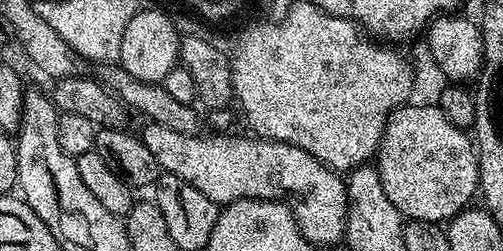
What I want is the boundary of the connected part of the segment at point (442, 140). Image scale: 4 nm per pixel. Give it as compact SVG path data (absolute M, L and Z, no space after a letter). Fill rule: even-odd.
M413 103L390 112L375 148L375 167L387 198L391 198L398 212L410 220L445 222L455 212L449 205L449 195L456 188L461 206L468 205L473 192L475 196L478 191L475 144L470 133L453 125L441 113L440 107Z

